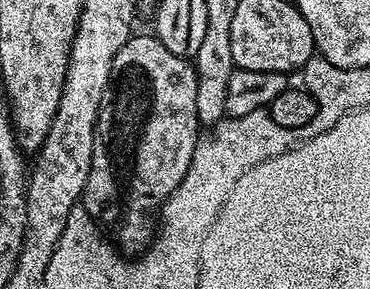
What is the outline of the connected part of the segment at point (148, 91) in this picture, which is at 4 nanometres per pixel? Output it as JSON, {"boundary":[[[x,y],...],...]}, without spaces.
{"boundary":[[[133,34],[125,46],[117,50],[117,58],[113,58],[107,89],[101,98],[99,120],[95,123],[93,162],[81,204],[104,229],[110,232],[111,228],[114,243],[124,253],[139,254],[150,245],[153,217],[171,197],[173,190],[177,190],[181,178],[185,178],[189,170],[189,162],[201,139],[197,84],[194,63],[186,56],[173,54],[173,50],[165,50],[153,34]]]}

